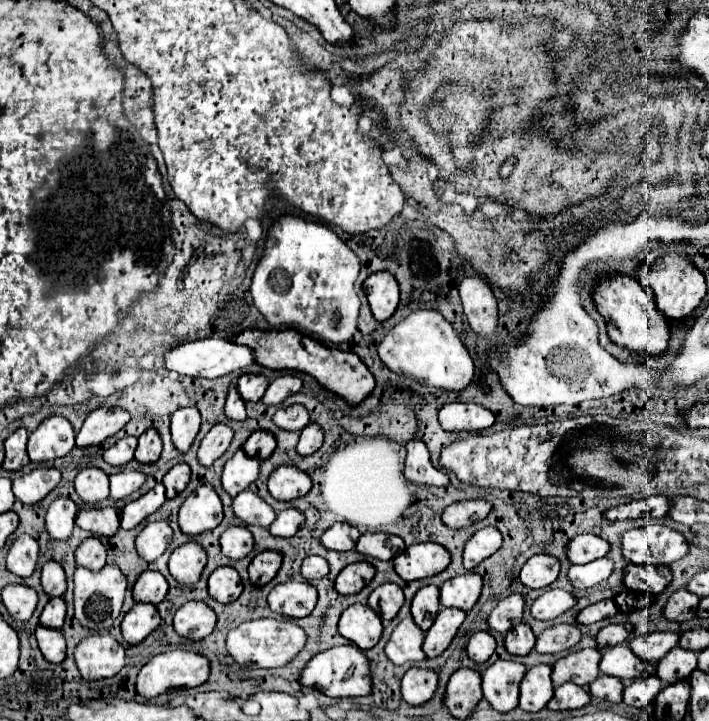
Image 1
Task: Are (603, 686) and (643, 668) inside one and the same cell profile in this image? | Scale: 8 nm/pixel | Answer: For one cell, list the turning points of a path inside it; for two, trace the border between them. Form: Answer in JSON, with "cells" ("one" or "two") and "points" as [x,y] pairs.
{"cells":"two","points":[[601,674],[609,675],[610,677],[615,677],[616,679],[621,679],[621,682],[625,684]]}

